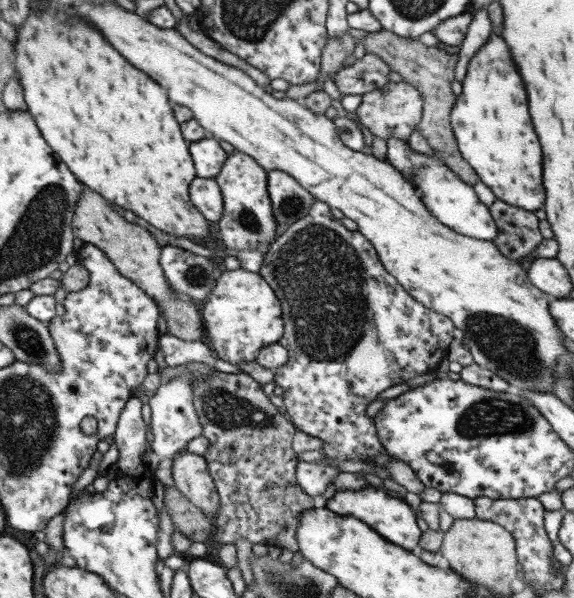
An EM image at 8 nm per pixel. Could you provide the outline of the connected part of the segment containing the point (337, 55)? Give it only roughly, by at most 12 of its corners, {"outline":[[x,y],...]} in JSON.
{"outline":[[346,33],[328,38],[321,51],[316,82],[333,75],[342,67],[359,40]]}

